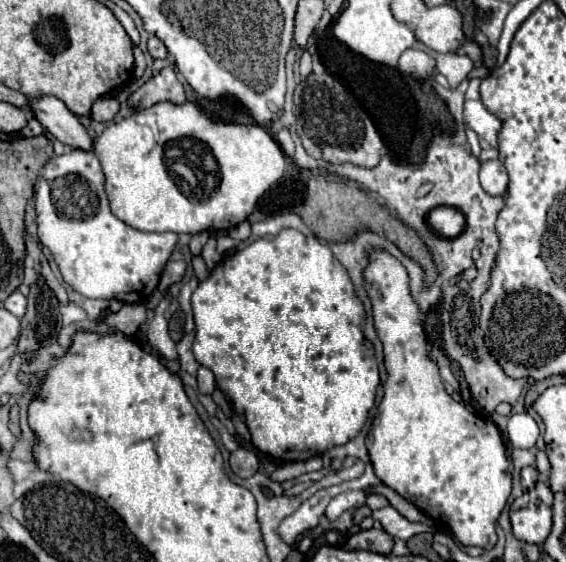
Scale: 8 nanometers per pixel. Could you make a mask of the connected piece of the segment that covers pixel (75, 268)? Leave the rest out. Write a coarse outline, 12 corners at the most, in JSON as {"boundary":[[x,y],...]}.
{"boundary":[[92,150],[36,184],[38,240],[86,298],[144,304],[178,244],[108,206]]}

